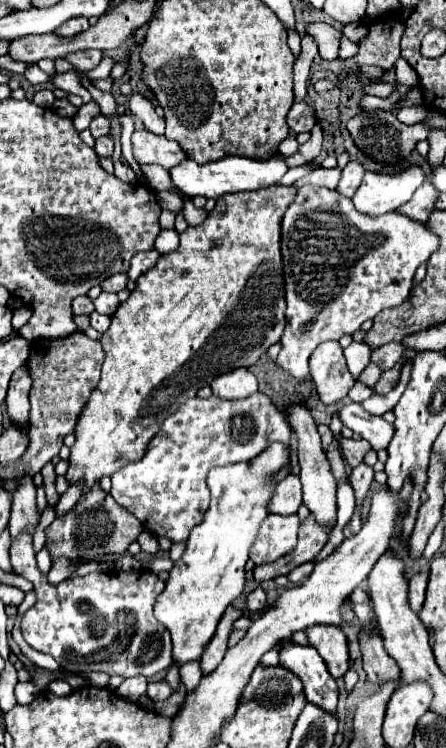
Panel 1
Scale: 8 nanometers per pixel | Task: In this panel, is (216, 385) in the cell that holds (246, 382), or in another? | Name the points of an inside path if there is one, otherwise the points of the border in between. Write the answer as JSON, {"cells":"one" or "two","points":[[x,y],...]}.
{"cells":"one","points":[[231,383]]}

